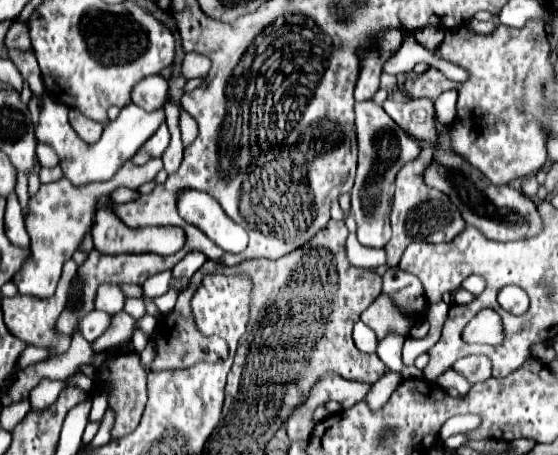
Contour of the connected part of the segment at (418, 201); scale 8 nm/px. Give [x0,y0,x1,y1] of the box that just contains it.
[384,144,466,266]

